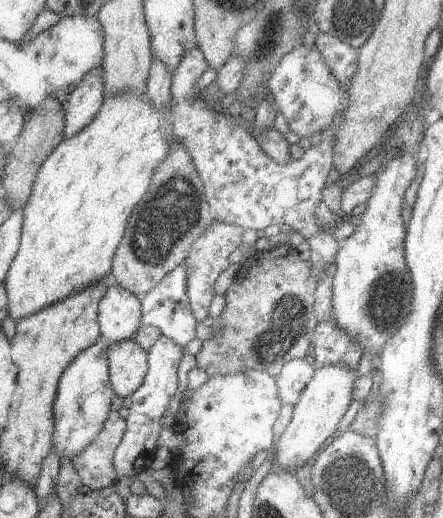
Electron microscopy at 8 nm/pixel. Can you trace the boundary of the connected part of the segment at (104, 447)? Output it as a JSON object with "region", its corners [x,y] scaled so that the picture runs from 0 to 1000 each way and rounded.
{"region":[[[246,795],[223,840],[163,886],[187,938],[208,946],[255,940],[264,929],[257,875],[273,855],[282,826],[284,811],[269,803],[269,795]]]}

